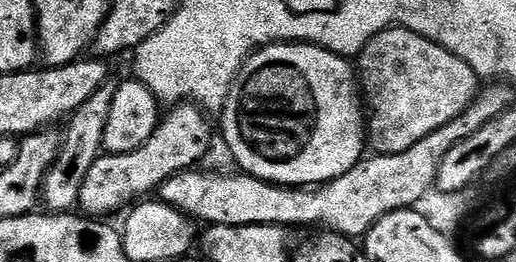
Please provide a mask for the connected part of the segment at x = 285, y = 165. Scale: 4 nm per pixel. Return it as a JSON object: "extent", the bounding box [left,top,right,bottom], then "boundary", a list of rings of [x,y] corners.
{"extent":[221,43,365,187],"boundary":[[[272,43],[270,47],[261,47],[258,51],[247,56],[243,67],[237,74],[233,85],[229,89],[229,97],[225,101],[221,118],[223,118],[223,139],[235,158],[235,163],[244,175],[252,175],[263,179],[267,183],[274,183],[285,187],[299,187],[300,185],[322,185],[331,180],[349,173],[364,158],[365,151],[365,111],[361,106],[361,91],[357,86],[357,75],[346,58],[334,55],[332,51],[326,51],[323,47],[317,47],[314,43]]]}

